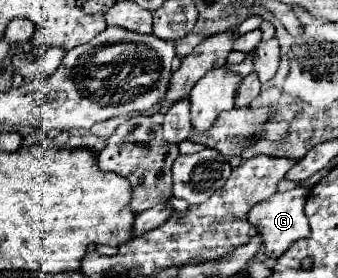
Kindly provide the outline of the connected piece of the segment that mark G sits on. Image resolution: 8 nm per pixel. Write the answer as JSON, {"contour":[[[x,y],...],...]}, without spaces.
{"contour":[[[294,189],[288,193],[274,193],[274,197],[262,201],[250,209],[250,213],[248,213],[250,223],[254,223],[258,227],[258,231],[262,233],[264,253],[270,259],[278,259],[298,239],[306,239],[310,235],[308,219],[304,215],[304,205],[306,205],[306,195],[302,195],[302,189]]]}

